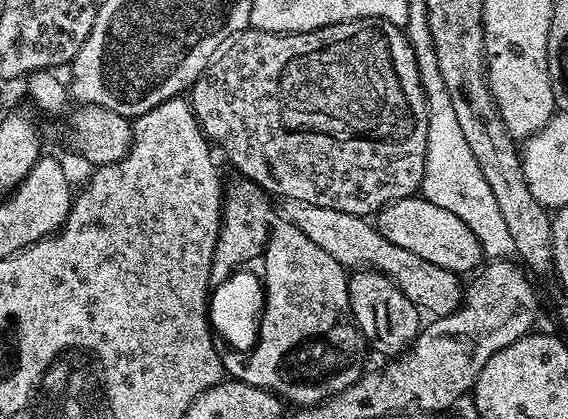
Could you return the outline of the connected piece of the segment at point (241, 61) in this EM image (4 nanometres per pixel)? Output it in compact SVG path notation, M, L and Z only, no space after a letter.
M353 19L287 35L253 29L241 31L210 60L202 76L190 88L188 98L207 140L230 158L231 165L242 174L239 176L245 177L251 183L257 183L263 192L271 191L274 195L282 195L283 200L295 199L308 205L320 205L324 209L336 209L340 213L370 217L388 203L411 198L421 188L428 141L426 94L420 85L416 57L412 53L412 45L405 30L392 25L386 19Z

